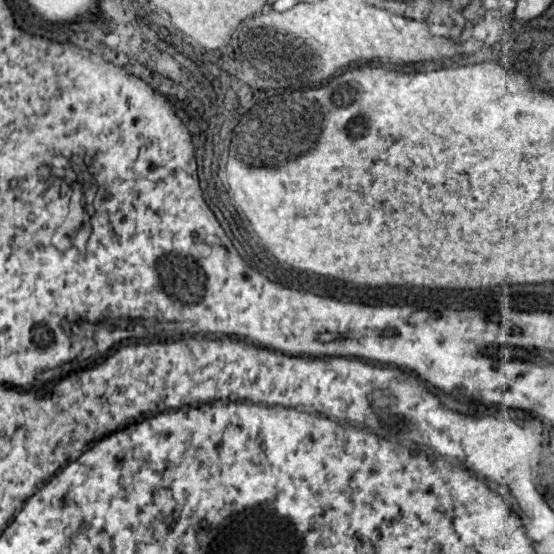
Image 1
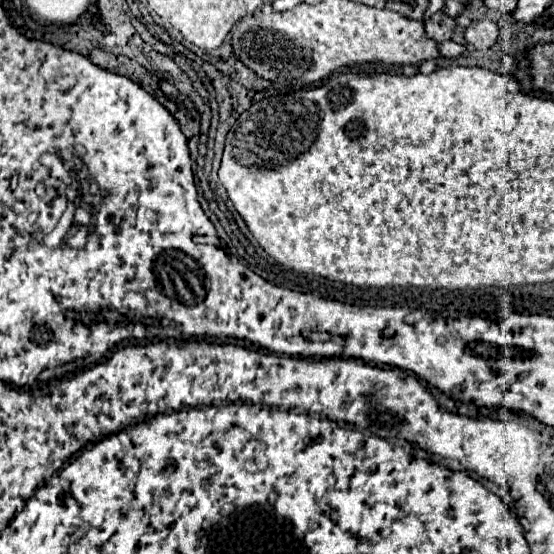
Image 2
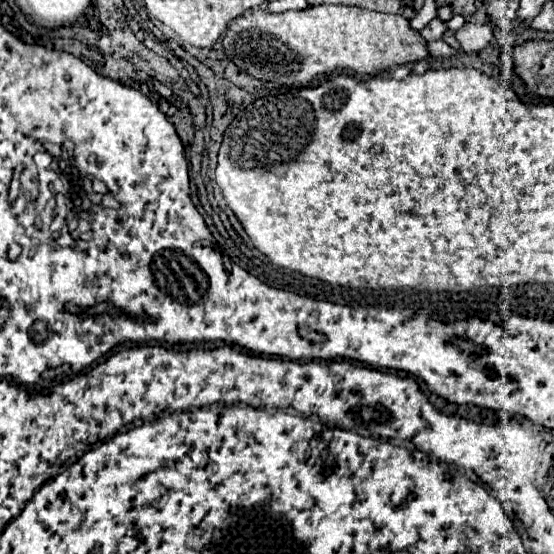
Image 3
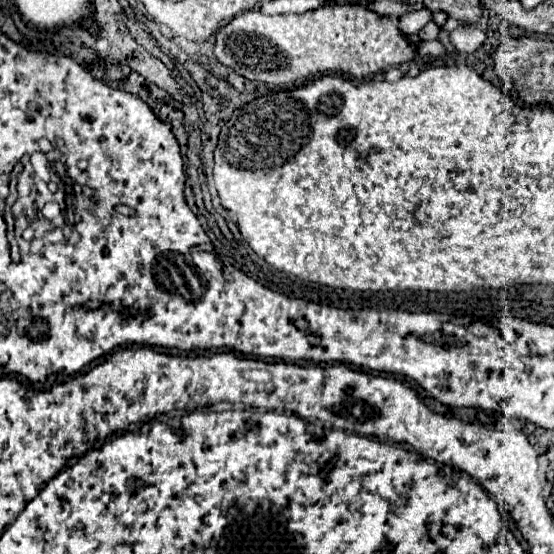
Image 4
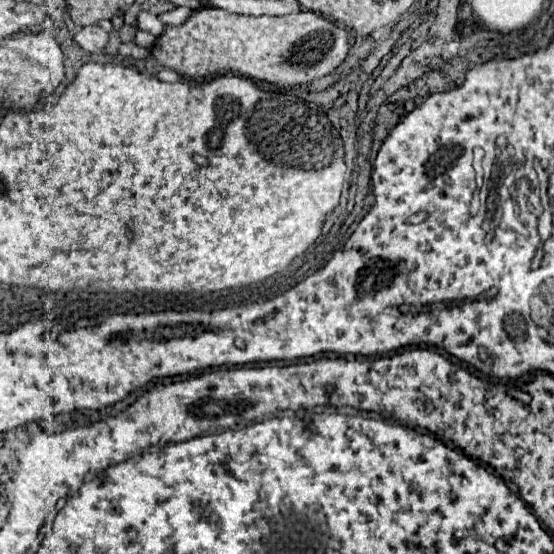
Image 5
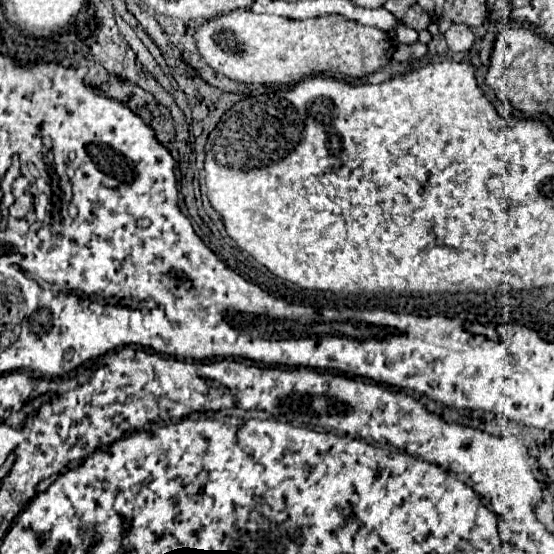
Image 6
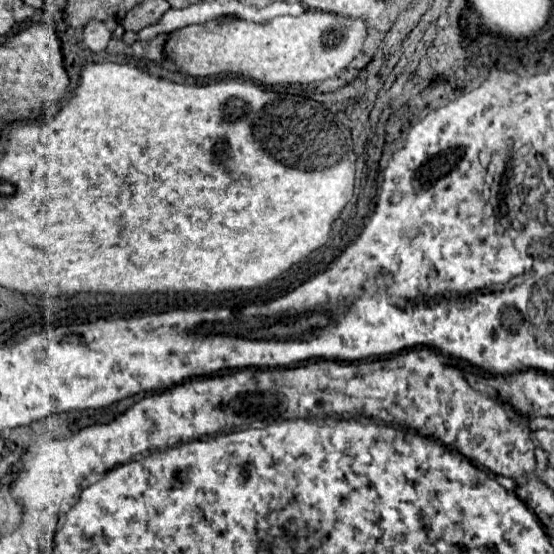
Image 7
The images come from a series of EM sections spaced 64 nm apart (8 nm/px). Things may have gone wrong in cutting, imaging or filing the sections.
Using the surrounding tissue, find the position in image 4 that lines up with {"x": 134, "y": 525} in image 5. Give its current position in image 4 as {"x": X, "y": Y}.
{"x": 419, "y": 525}

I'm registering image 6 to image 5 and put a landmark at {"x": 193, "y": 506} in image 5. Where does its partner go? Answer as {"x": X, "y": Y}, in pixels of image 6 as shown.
{"x": 360, "y": 506}

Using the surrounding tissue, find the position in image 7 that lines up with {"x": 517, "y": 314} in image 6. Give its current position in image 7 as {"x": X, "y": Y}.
{"x": 36, "y": 314}

